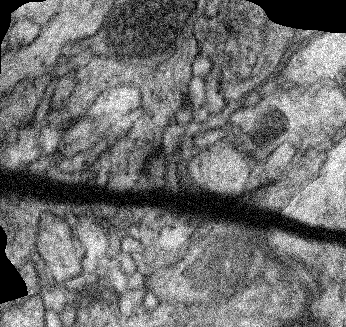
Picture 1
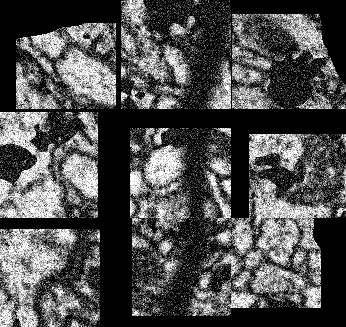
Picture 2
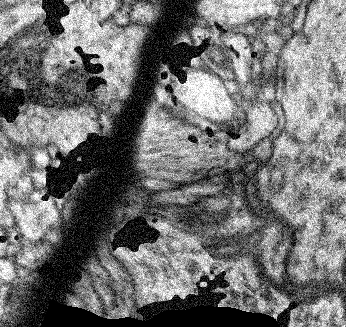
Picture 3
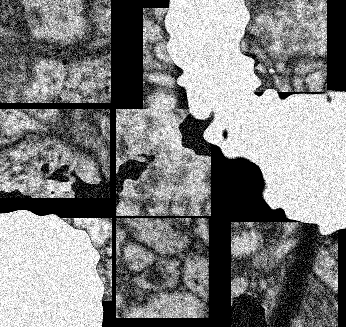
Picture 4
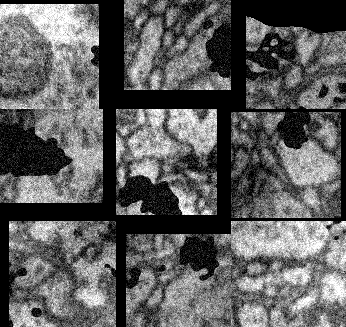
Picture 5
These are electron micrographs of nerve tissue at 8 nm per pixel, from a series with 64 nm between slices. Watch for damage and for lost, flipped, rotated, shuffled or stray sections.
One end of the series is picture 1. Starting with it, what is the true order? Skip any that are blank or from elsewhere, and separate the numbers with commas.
1, 2, 3, 4, 5

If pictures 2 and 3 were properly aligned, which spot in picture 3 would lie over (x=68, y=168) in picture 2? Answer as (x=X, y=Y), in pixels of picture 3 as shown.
(x=266, y=120)

